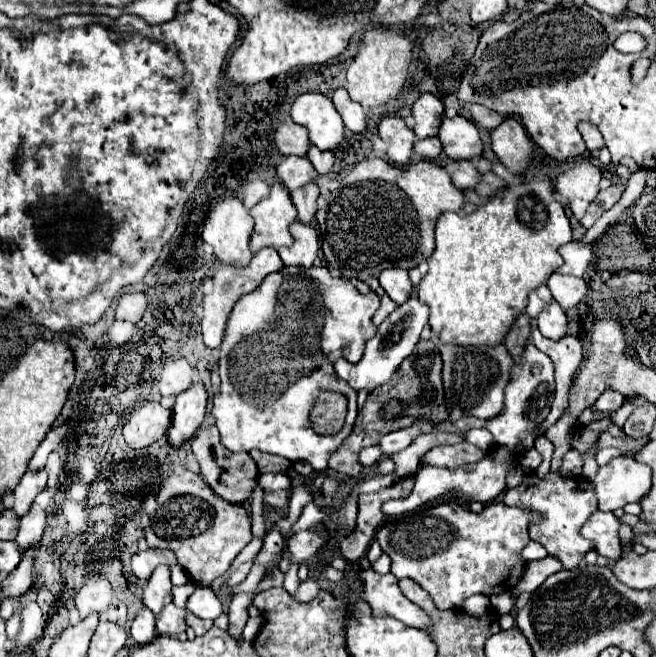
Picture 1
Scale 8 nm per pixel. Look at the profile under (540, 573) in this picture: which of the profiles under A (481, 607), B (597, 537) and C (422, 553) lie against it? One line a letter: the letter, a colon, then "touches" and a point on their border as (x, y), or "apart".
A: apart
B: apart
C: touches (521, 577)

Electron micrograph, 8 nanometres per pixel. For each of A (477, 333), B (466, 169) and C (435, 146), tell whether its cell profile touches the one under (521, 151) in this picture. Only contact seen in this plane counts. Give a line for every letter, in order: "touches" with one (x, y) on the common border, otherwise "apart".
A: touches (527, 168)
B: apart
C: apart

